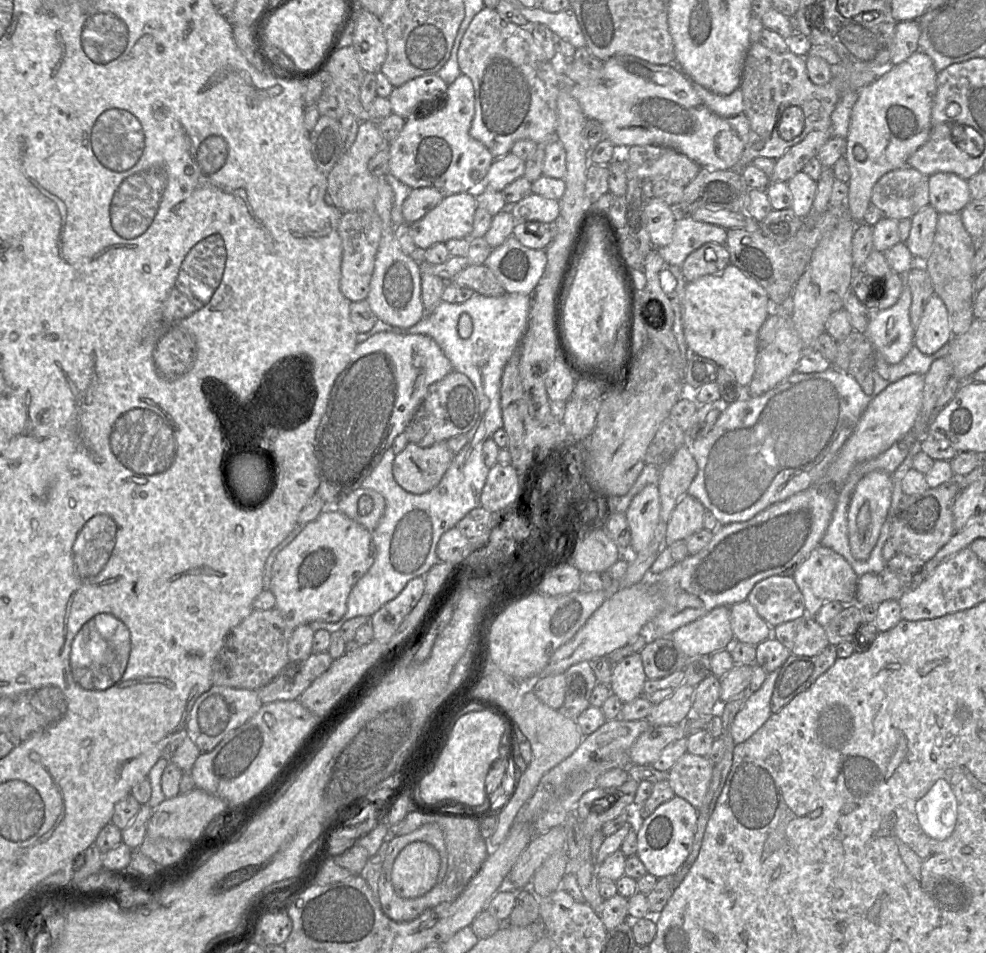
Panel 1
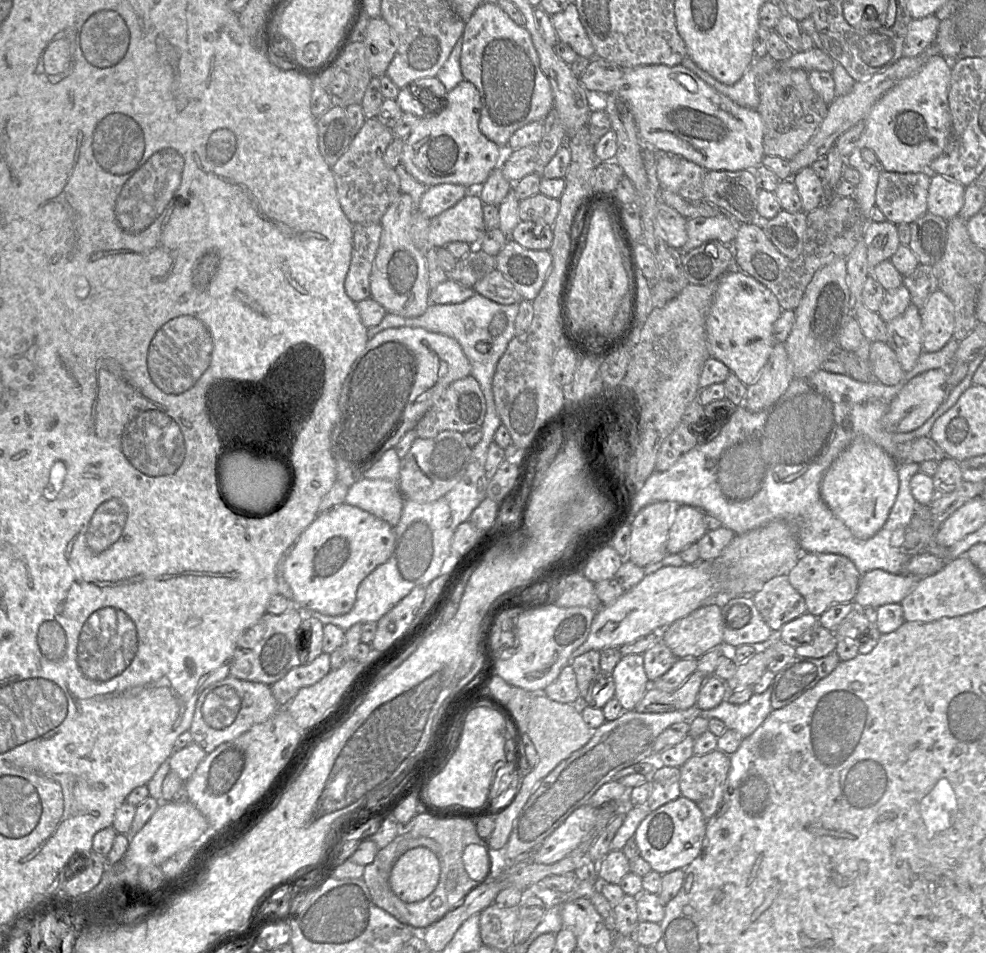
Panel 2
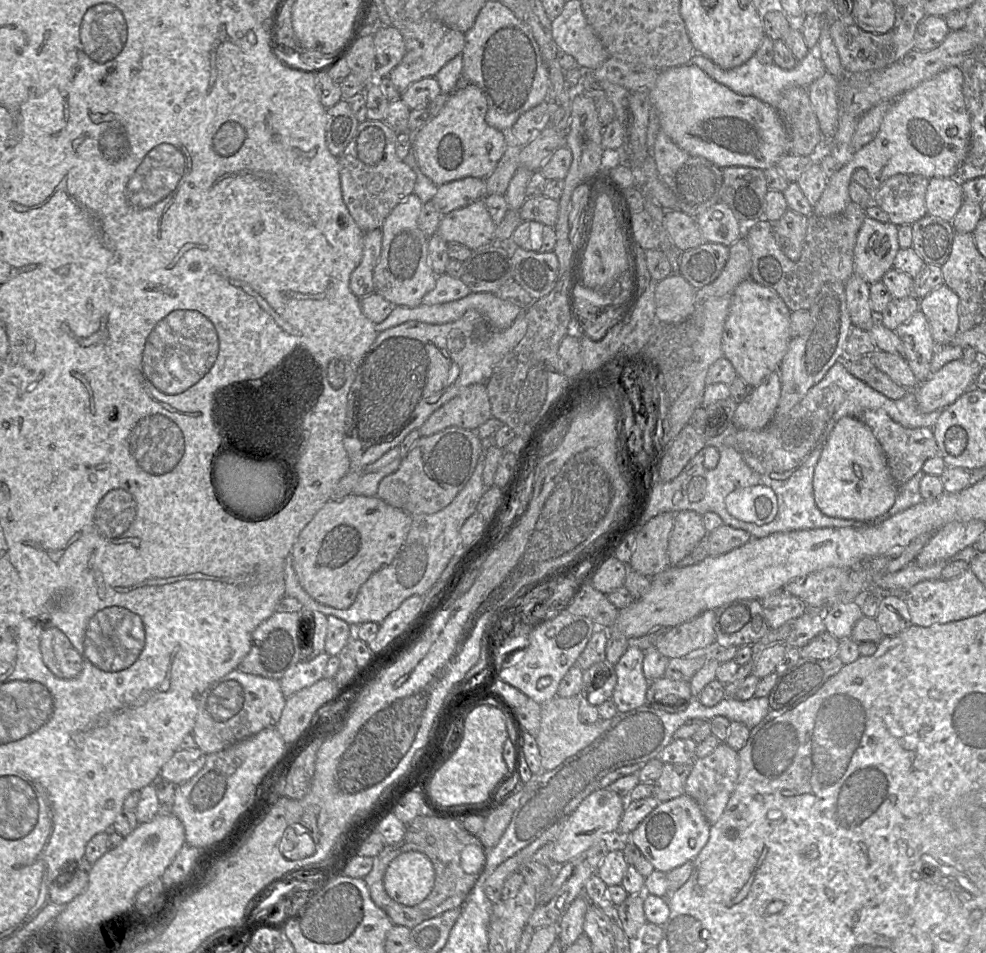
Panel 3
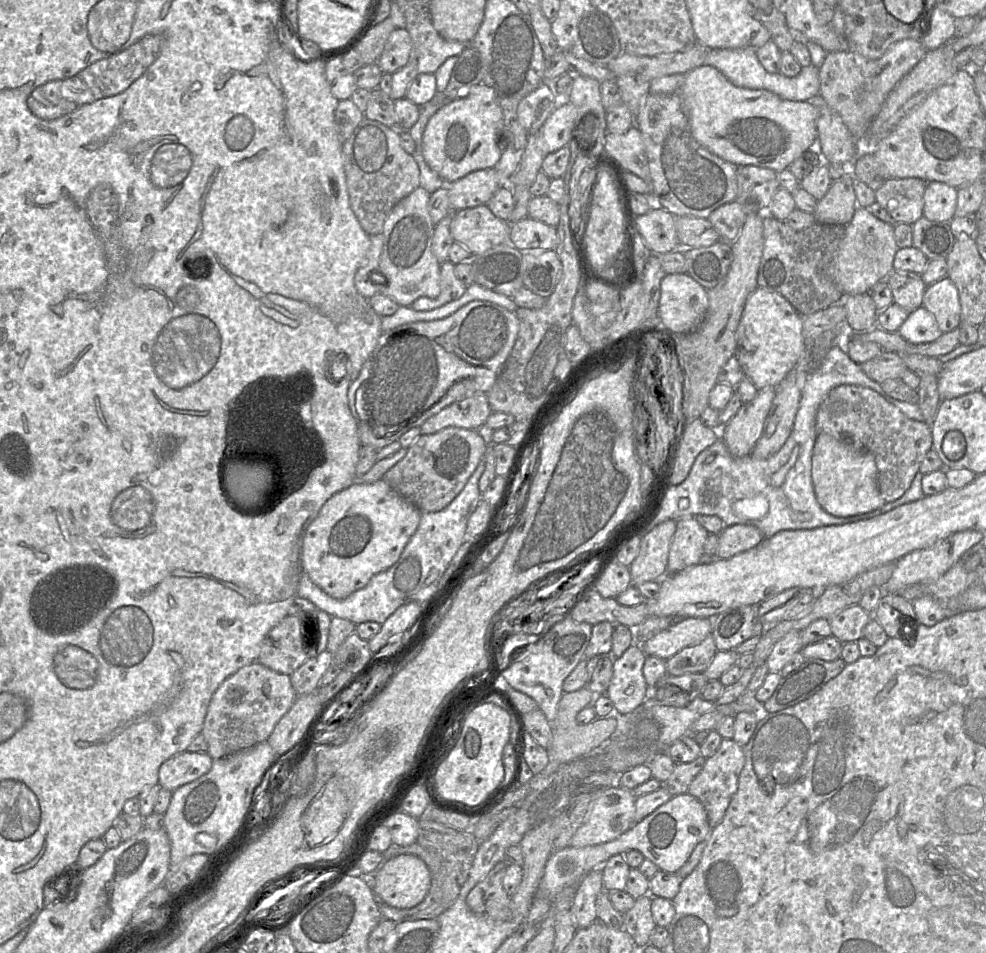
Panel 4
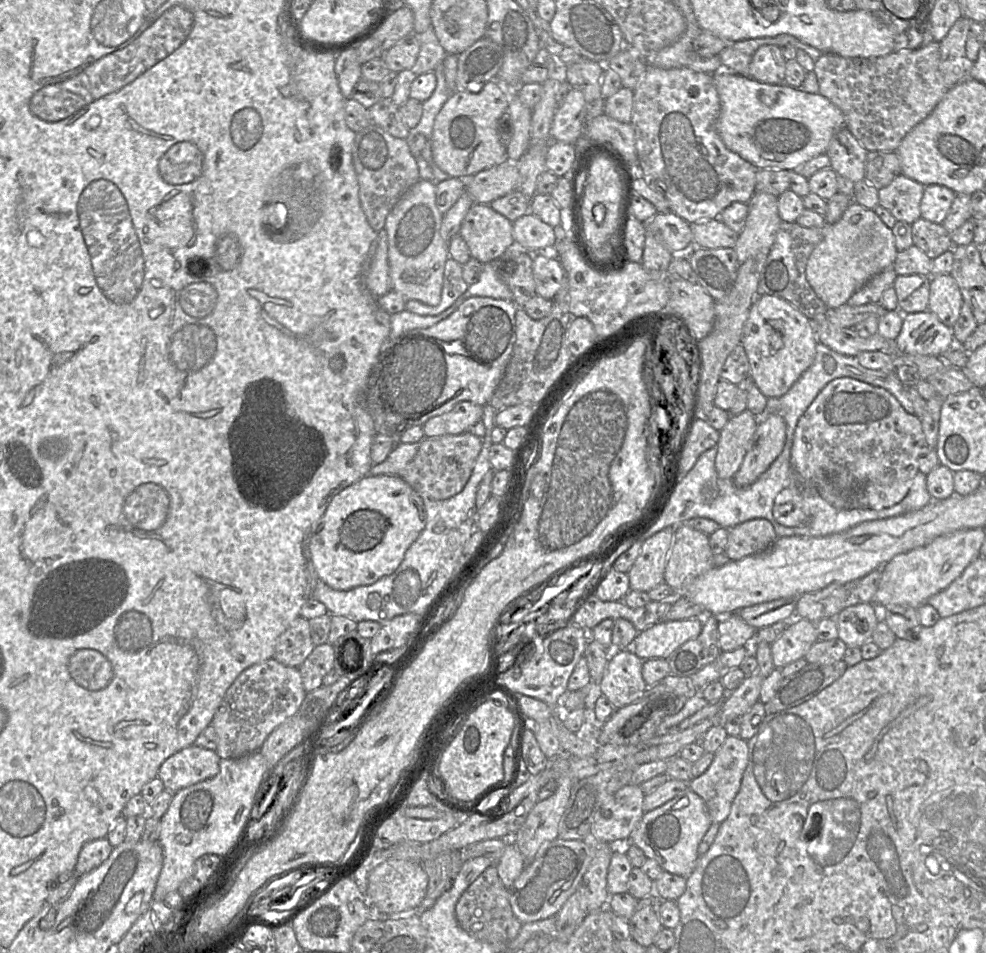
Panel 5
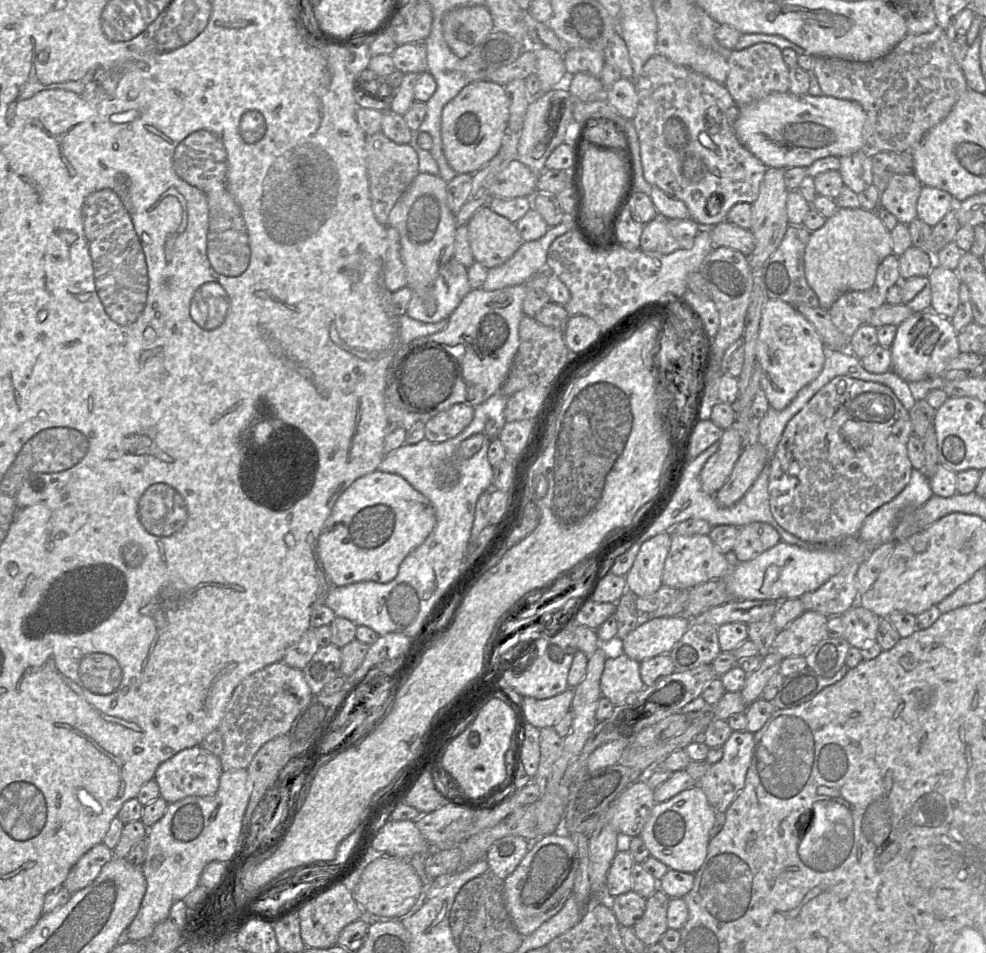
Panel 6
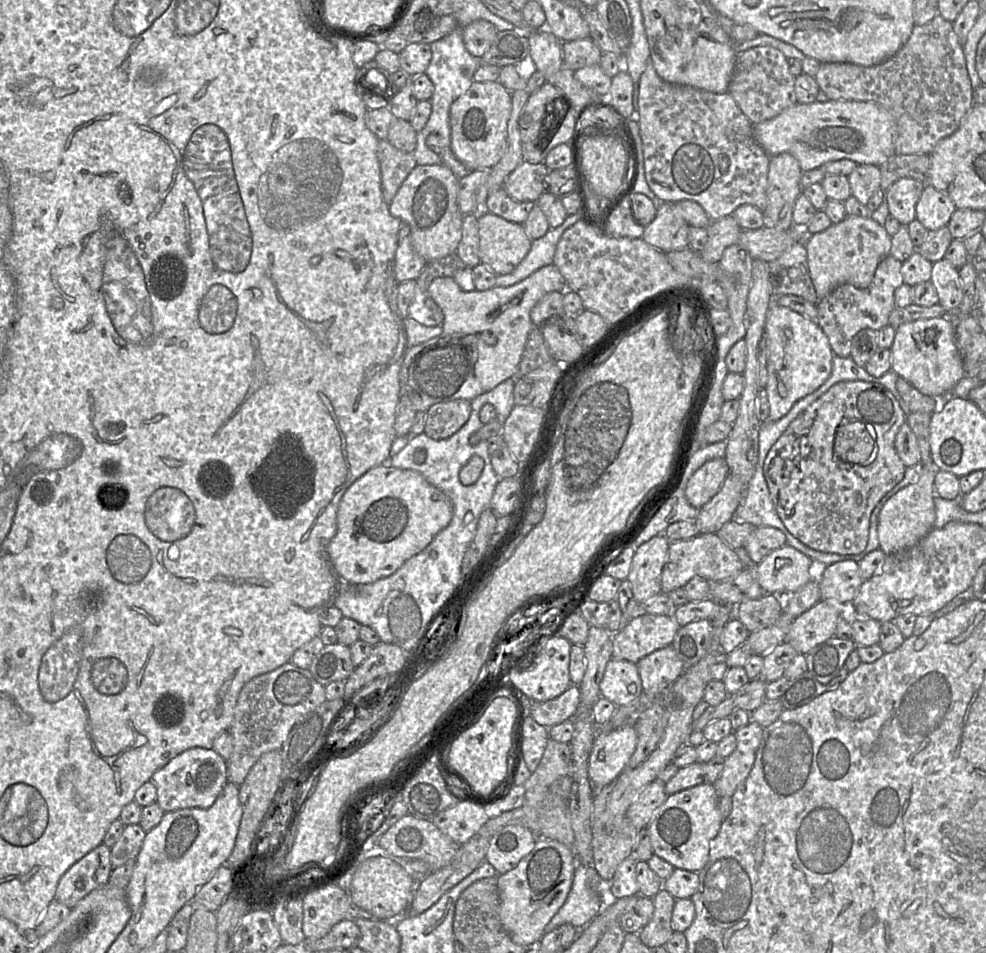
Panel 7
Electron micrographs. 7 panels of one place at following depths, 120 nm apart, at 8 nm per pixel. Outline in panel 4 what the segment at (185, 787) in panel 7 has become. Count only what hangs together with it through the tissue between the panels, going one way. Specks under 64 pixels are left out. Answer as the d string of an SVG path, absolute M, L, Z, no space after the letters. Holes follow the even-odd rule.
M180 752L161 764L158 784L163 789L174 791L208 773L212 762L207 752Z

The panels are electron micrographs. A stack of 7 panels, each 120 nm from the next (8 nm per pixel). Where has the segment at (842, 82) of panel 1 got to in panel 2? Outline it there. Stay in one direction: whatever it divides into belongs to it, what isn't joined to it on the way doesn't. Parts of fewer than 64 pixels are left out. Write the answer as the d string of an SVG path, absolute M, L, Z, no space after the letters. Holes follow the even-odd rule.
M775 67L760 77L757 88L760 101L756 110L764 123L764 154L790 161L816 133L829 105L811 87L804 69Z

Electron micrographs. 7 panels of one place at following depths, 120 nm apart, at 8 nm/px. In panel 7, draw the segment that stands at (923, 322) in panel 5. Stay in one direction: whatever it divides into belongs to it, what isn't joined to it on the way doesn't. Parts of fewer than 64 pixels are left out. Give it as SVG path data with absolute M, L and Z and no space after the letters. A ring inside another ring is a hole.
M949 316L917 319L896 328L891 350L891 370L924 395L941 401L966 375L955 341L955 323Z

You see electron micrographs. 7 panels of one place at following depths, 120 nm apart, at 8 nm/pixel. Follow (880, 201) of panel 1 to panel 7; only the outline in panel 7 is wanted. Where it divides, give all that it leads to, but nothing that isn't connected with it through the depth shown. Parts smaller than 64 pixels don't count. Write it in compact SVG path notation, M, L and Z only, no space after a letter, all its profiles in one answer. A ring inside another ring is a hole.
M903 177L896 180L886 191L889 213L901 225L908 225L916 219L916 203L918 202L926 182Z

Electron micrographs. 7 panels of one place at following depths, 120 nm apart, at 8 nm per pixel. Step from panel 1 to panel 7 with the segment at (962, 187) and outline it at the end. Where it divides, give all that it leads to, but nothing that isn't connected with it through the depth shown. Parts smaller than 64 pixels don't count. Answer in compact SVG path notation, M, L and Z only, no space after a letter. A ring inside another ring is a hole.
M926 183L916 203L916 219L928 230L946 226L956 210L953 201L931 184Z

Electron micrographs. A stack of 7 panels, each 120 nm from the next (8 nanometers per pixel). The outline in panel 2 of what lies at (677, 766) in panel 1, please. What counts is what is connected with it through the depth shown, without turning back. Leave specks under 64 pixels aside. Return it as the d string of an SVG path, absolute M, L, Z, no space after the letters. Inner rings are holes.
M715 749L704 755L693 755L680 767L680 792L692 800L706 820L721 805L730 769L730 756Z

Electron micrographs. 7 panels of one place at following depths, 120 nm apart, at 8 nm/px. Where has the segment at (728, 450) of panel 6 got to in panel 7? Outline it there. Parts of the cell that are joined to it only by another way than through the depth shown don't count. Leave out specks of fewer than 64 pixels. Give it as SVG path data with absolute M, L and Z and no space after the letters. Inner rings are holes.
M725 458L707 461L689 479L685 496L694 508L700 509L719 491L729 474Z

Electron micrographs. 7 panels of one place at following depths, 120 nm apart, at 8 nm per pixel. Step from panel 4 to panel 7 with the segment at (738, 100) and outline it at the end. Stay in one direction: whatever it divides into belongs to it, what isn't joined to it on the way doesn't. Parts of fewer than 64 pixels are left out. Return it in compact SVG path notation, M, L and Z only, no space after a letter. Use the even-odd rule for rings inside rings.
M855 100L796 103L774 118L753 124L756 141L770 157L787 152L797 159L802 172L841 159L880 166L896 155L896 130L894 116L883 106Z

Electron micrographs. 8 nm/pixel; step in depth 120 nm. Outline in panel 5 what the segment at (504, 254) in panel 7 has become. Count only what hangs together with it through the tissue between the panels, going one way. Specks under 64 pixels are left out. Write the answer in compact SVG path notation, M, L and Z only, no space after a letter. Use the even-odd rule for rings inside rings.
M474 203L461 223L459 234L466 242L471 257L483 264L499 258L510 247L516 247L513 222L493 210L489 204Z

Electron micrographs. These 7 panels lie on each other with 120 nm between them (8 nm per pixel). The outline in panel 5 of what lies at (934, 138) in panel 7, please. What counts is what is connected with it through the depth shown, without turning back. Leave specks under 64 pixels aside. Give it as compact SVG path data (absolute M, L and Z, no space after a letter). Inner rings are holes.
M940 43L874 58L822 53L814 61L819 93L843 113L845 127L867 151L896 151L903 138L942 100L948 87L939 69Z

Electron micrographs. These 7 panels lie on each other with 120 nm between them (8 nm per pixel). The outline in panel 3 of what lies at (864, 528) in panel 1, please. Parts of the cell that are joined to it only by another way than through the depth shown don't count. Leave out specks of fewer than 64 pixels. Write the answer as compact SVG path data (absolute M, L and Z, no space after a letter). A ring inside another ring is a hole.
M845 416L837 421L822 448L813 476L816 506L829 516L851 520L870 520L886 513L895 503L898 484L888 466L885 452L871 429L861 420Z

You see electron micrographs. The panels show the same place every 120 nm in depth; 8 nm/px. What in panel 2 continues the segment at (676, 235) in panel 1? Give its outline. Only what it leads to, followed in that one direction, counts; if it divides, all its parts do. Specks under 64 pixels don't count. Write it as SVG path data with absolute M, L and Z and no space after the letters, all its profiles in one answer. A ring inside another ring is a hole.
M724 212L714 217L690 218L686 221L687 241L681 249L683 253L699 247L709 240L731 245L737 235L738 223Z

